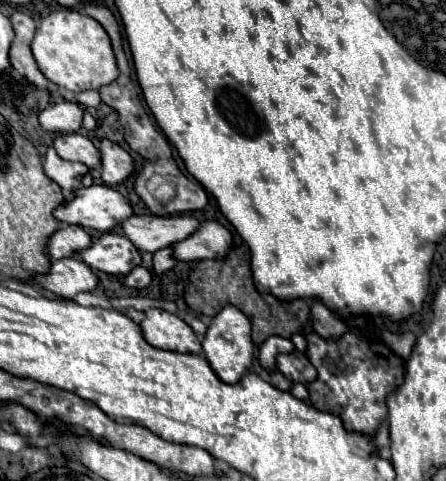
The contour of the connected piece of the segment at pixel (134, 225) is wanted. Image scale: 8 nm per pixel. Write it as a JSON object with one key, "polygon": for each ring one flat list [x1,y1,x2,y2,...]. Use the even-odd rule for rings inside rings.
{"polygon":[[134,214,122,222,126,238,130,238,140,252,152,252,152,254,160,248,170,246,172,242,182,242,184,238,188,238,188,234,192,234,192,230,196,230,196,226,200,226,200,222,194,216,136,216]]}

